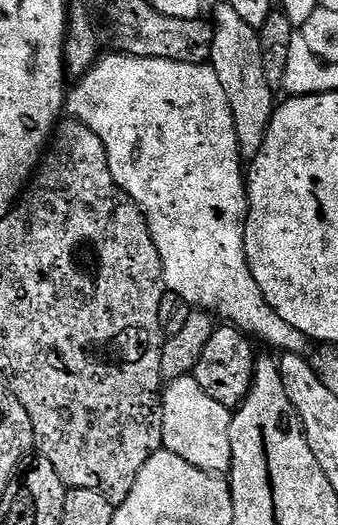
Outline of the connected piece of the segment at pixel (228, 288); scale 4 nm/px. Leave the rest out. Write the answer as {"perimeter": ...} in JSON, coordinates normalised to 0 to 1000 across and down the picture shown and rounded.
{"perimeter":[[[340,101],[343,105],[311,103],[305,109],[287,112],[269,131],[251,143],[234,145],[225,168],[204,171],[195,181],[195,211],[210,225],[251,234],[266,246],[278,246],[278,253],[290,253],[290,261],[302,261],[302,276],[314,276],[314,291],[320,293],[320,320],[337,337],[337,345],[367,366],[414,394],[414,404],[426,408],[426,419],[438,423],[444,436],[444,451],[456,459],[456,467],[467,474],[467,482],[479,490],[479,512],[485,514],[485,545],[494,552],[518,558],[527,566],[538,566],[538,573],[550,573],[559,585],[589,589],[624,596],[630,602],[648,604],[654,610],[672,611],[683,621],[710,625],[725,638],[743,642],[749,648],[784,653],[793,663],[817,672],[849,672],[858,676],[908,678],[917,669],[917,650],[893,636],[882,634],[882,627],[870,627],[870,619],[858,619],[846,611],[834,611],[834,604],[822,604],[822,596],[811,596],[805,583],[787,573],[787,566],[775,558],[775,550],[763,550],[763,535],[751,535],[751,520],[734,509],[734,486],[722,480],[722,427],[734,423],[734,358],[728,354],[728,318],[710,299],[710,270],[704,269],[704,253],[692,253],[692,215],[680,215],[680,192],[669,192],[669,175],[657,171],[657,154],[645,154],[645,139],[633,139],[633,131],[615,120],[541,120],[538,116],[491,116],[488,112],[411,112],[393,105],[370,105],[364,101]]]}

